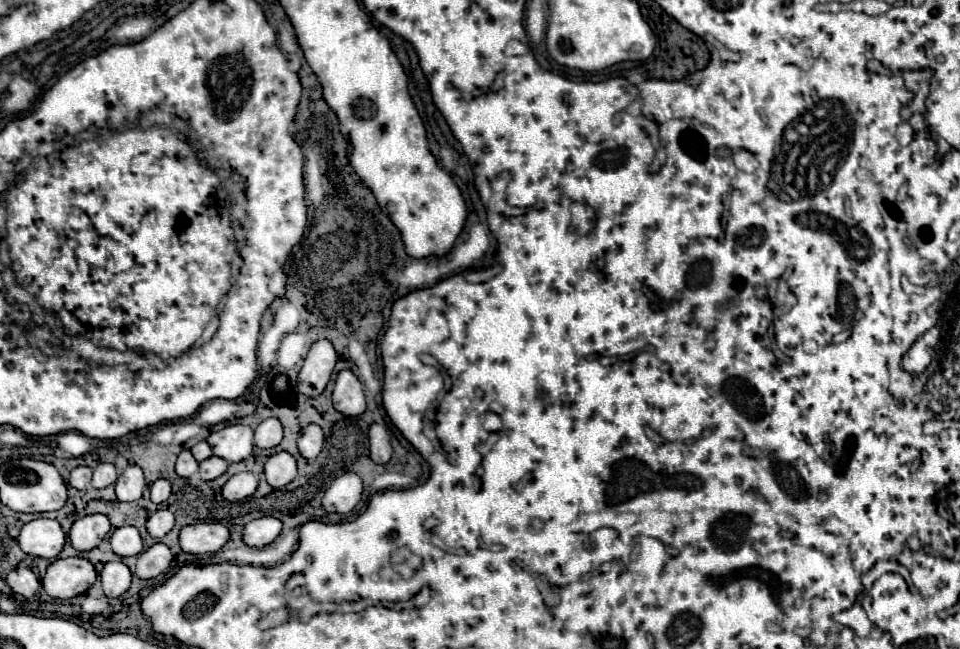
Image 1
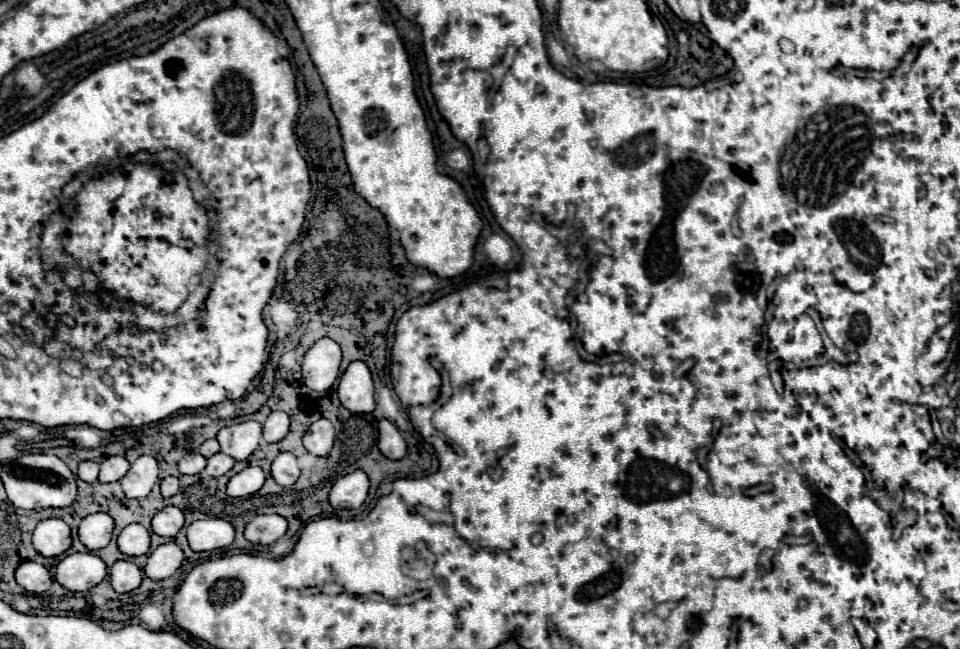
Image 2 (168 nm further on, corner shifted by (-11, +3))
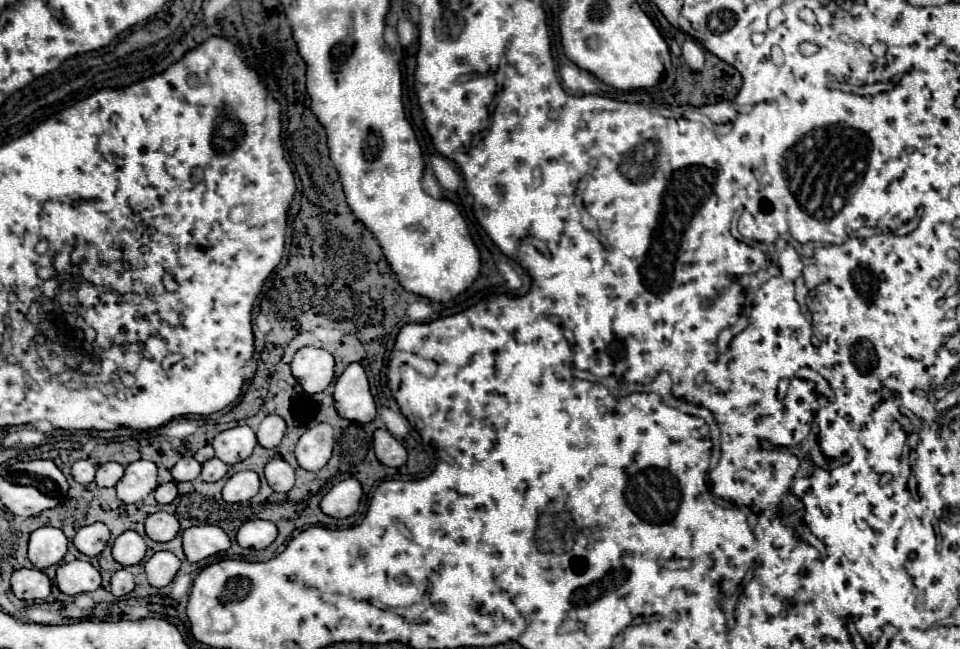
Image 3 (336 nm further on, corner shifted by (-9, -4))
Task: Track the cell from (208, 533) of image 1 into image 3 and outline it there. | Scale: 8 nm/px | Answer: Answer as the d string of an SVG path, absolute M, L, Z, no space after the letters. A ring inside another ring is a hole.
M216 525L184 529L182 539L184 539L184 555L192 563L198 563L230 547L230 537L226 535L226 531L222 531Z

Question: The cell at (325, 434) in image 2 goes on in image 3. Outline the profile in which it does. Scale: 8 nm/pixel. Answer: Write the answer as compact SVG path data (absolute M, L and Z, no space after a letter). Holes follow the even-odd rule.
M318 423L316 427L308 429L296 443L296 461L306 471L320 471L334 447L334 429L328 423Z

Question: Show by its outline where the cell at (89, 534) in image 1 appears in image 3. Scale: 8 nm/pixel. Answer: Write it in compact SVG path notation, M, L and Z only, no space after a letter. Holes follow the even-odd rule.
M92 523L92 525L78 529L78 533L74 537L74 545L80 553L84 553L88 557L96 557L102 553L108 539L110 539L108 527L104 523Z

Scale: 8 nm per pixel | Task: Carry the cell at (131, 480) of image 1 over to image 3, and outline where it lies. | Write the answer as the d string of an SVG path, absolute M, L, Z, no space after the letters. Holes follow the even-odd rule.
M134 461L126 467L120 483L116 483L116 493L124 503L138 503L146 499L150 491L156 489L158 469L152 461Z

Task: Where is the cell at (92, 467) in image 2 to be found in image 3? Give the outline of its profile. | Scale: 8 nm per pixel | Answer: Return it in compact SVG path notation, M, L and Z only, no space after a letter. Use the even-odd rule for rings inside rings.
M80 459L80 461L76 461L74 465L72 465L72 477L78 481L78 483L82 483L82 485L88 485L88 483L92 483L94 481L94 473L96 473L96 467L90 463L90 461L86 461L86 459Z

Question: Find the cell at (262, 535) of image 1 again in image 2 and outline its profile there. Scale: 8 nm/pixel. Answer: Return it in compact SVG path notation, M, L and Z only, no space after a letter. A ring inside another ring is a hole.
M270 514L270 516L256 516L244 530L246 540L250 540L252 544L272 544L278 538L282 538L288 530L288 522L286 518L278 516L278 514Z

